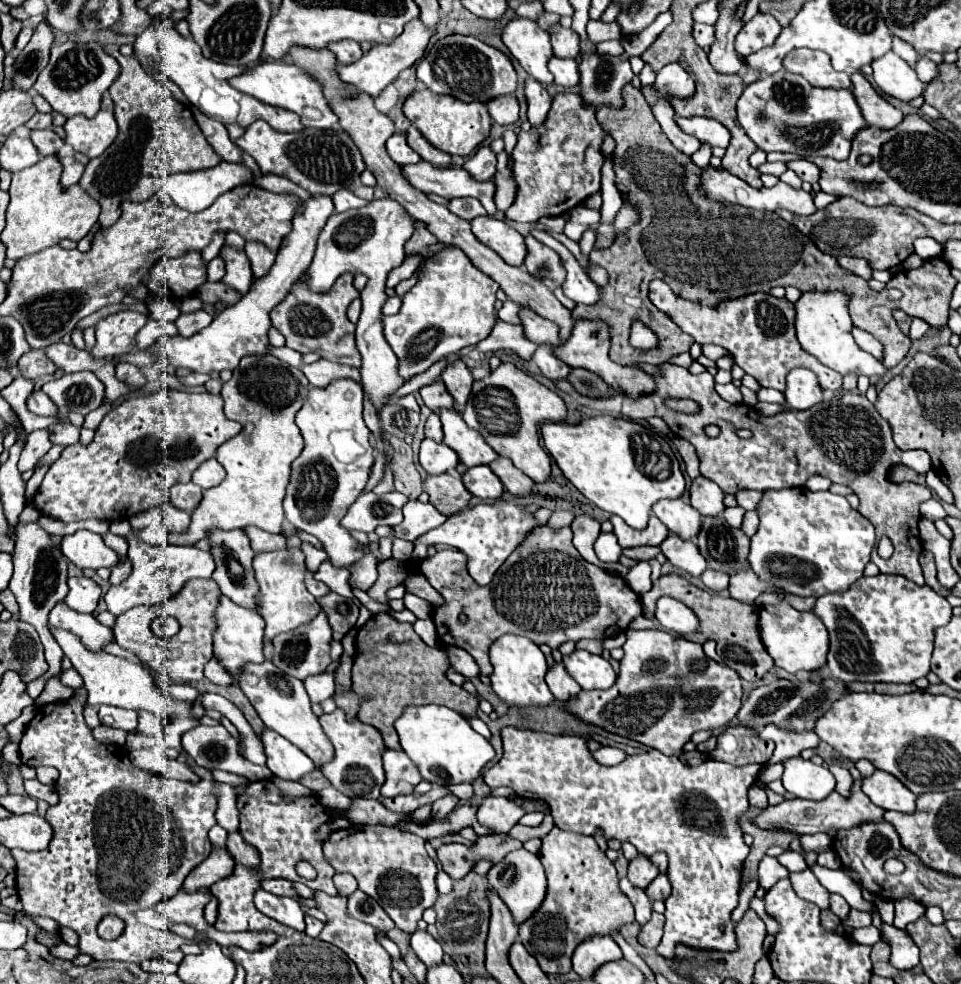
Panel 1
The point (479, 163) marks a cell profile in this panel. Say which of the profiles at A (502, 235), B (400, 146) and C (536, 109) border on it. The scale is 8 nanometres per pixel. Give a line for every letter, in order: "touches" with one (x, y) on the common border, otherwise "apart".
A: apart
B: apart
C: apart

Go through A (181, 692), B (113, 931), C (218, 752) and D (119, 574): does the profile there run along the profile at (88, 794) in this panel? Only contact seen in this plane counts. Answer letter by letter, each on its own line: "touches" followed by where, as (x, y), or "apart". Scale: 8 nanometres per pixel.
A: apart
B: touches (108, 915)
C: touches (202, 766)
D: apart

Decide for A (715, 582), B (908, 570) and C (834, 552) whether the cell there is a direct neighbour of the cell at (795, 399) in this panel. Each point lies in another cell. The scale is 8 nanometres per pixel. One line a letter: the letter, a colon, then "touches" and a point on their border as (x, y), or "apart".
A: apart
B: touches (803, 409)
C: apart

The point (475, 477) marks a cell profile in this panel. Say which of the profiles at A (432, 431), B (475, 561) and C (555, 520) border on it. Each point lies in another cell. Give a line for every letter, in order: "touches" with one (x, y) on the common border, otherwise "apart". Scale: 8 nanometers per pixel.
A: apart
B: touches (491, 501)
C: apart

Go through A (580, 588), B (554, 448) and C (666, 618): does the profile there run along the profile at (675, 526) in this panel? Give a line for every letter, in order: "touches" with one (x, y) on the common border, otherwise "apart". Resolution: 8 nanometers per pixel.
A: apart
B: touches (662, 499)
C: apart

